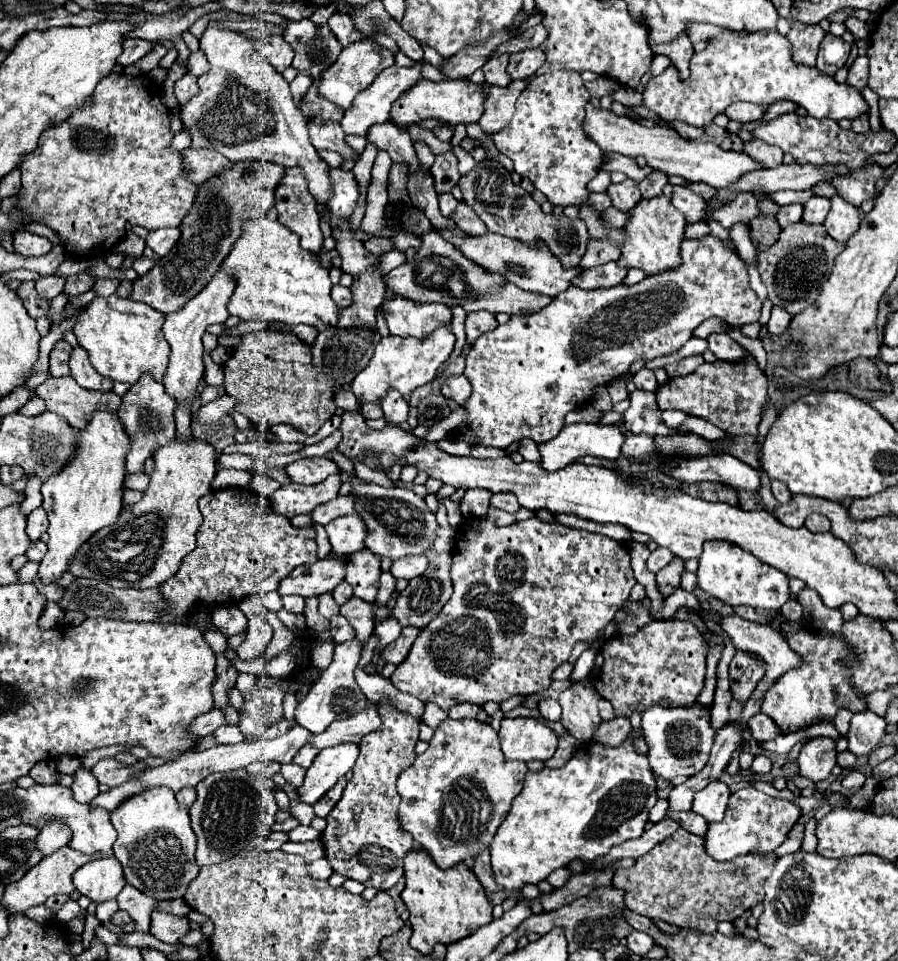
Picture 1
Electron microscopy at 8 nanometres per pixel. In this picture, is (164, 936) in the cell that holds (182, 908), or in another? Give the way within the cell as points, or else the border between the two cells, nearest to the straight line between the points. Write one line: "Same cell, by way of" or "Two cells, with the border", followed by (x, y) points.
Two cells, with the border (155, 908), (168, 912), (169, 914), (177, 915), (178, 917), (188, 916)

